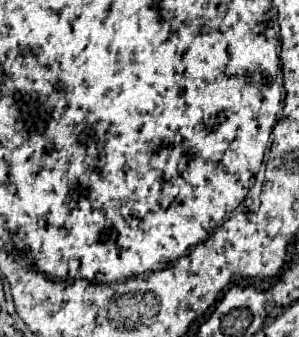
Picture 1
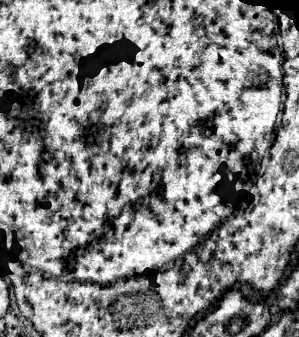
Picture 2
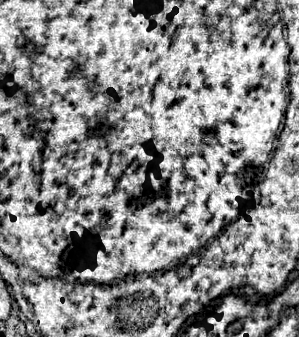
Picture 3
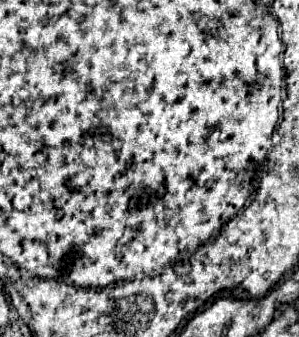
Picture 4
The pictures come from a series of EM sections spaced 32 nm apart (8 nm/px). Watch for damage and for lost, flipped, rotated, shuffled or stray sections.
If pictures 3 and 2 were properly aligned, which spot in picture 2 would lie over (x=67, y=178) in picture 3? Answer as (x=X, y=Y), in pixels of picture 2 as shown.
(x=70, y=183)

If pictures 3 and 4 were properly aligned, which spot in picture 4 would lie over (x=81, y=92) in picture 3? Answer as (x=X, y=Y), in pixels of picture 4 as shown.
(x=74, y=94)

